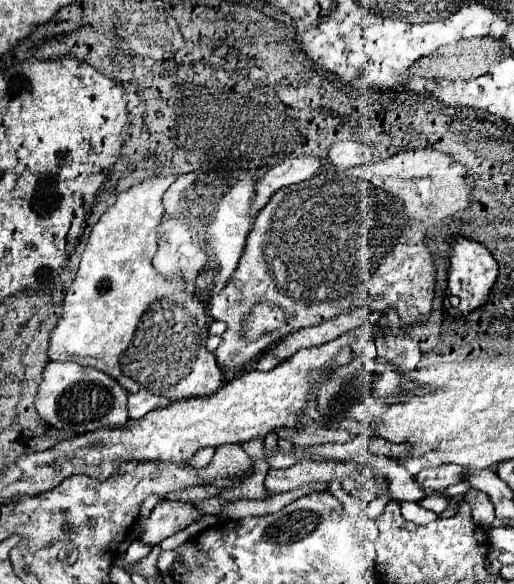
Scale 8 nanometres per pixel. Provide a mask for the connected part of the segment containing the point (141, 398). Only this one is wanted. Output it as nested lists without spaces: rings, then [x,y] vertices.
[[[141,389],[137,393],[129,393],[129,405],[127,405],[129,407],[129,417],[131,419],[139,419],[139,417],[147,415],[153,409],[169,407],[171,403],[175,403],[175,399],[151,393],[149,389]]]

